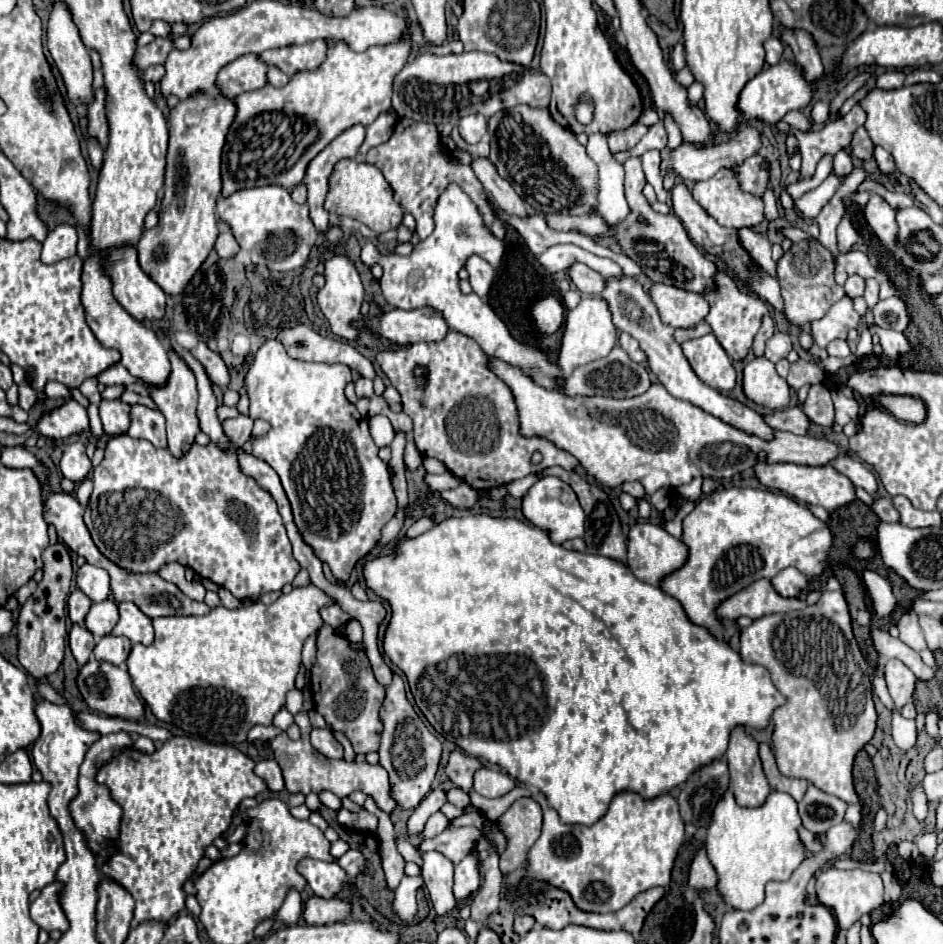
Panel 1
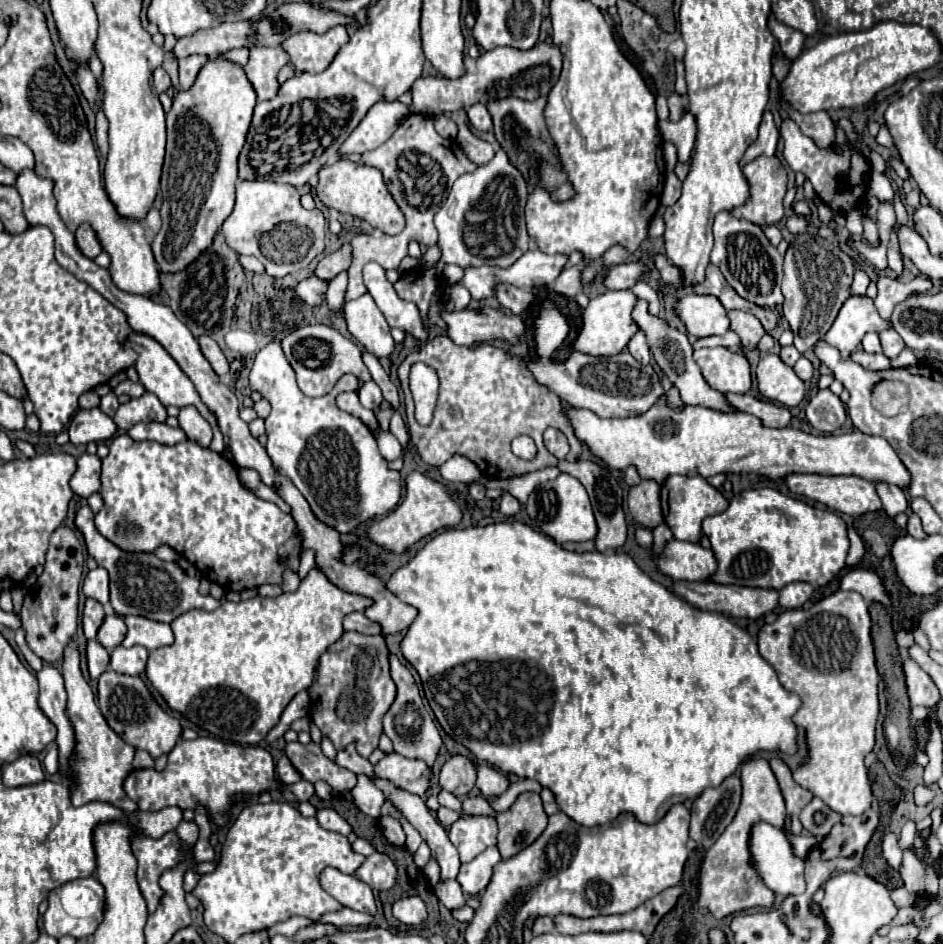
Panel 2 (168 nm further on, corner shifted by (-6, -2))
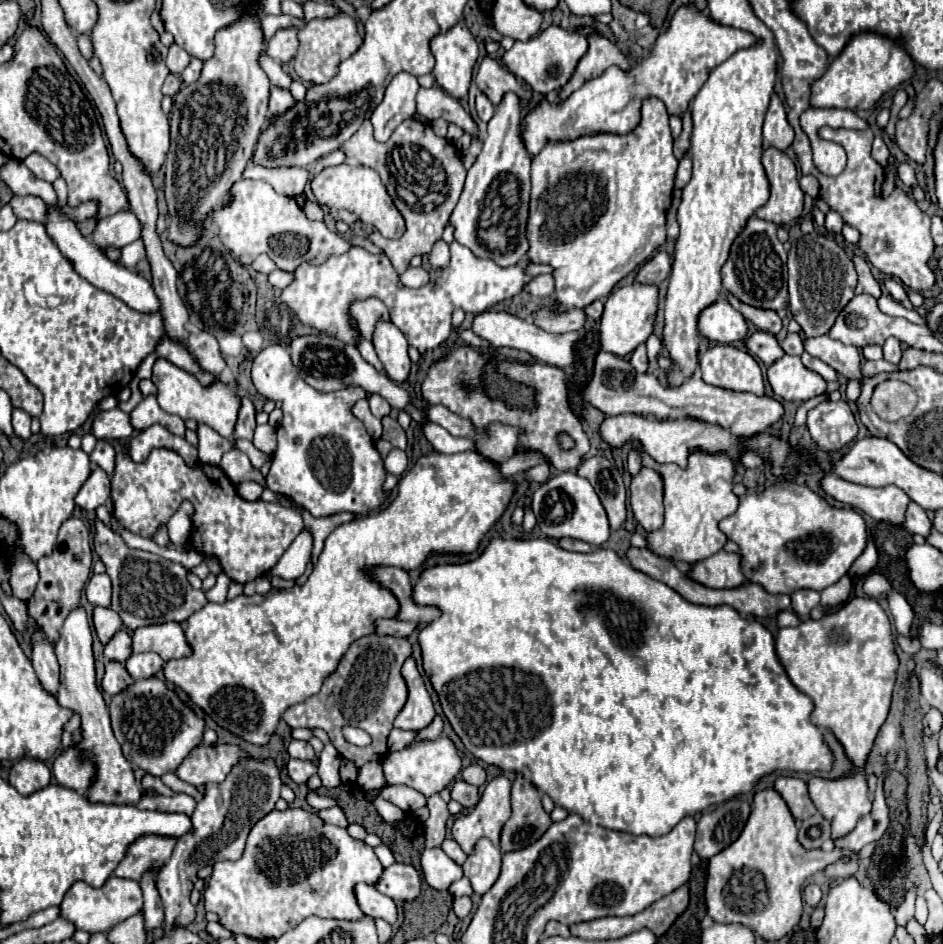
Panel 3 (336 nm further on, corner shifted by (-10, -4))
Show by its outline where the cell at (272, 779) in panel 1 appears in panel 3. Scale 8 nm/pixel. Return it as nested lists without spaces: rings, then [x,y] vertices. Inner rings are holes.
[[[318,756],[316,760],[290,760],[288,762],[288,774],[296,784],[306,784],[310,776],[318,772]]]

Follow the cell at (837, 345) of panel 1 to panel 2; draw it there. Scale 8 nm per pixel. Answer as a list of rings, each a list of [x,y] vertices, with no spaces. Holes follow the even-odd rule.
[[[856,350],[850,354],[852,362],[864,366],[866,370],[886,370],[890,368],[890,360],[884,354],[868,354],[864,350]]]

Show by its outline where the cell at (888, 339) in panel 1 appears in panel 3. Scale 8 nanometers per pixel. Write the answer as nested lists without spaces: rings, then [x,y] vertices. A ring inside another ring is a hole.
[[[888,338],[884,342],[884,360],[892,362],[892,364],[898,364],[902,358],[902,346],[896,338]]]

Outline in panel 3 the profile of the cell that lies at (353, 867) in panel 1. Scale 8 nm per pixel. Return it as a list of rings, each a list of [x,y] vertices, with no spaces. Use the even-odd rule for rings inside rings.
[[[392,864],[382,872],[380,882],[376,888],[390,896],[392,900],[402,900],[402,902],[412,902],[420,894],[420,876],[414,870],[414,866],[408,864]]]

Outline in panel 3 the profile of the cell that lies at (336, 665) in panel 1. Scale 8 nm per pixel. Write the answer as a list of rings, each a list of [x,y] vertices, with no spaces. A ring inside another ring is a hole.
[[[370,634],[370,636],[364,636],[364,648],[362,648],[362,640],[356,640],[348,648],[338,670],[324,680],[322,690],[300,704],[292,704],[282,714],[282,720],[290,728],[326,730],[332,744],[340,752],[340,756],[346,760],[352,760],[356,768],[362,768],[366,762],[380,762],[388,754],[386,740],[390,730],[394,728],[394,718],[404,708],[408,698],[408,688],[400,674],[400,668],[404,660],[410,658],[410,654],[412,654],[412,646],[406,638]],[[346,724],[366,730],[372,738],[372,744],[366,748],[356,748],[348,744],[342,736],[342,726]]]

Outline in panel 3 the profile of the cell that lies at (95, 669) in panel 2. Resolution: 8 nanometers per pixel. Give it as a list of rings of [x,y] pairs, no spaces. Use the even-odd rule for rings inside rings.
[[[120,662],[106,664],[106,674],[102,678],[102,688],[106,694],[116,696],[116,692],[122,692],[132,682],[134,680],[132,680],[132,676],[128,676],[128,670],[124,668],[124,664],[120,664]]]

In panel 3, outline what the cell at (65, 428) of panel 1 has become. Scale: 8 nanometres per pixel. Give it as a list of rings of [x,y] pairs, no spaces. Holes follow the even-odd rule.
[[[120,408],[96,414],[92,422],[92,434],[96,438],[106,438],[106,440],[118,440],[118,438],[132,436],[134,428],[130,424],[130,414],[122,412]]]

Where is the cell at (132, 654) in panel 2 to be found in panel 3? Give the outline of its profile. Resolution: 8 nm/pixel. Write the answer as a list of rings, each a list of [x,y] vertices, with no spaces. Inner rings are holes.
[[[142,652],[142,654],[132,654],[126,660],[126,670],[130,672],[130,676],[134,680],[142,680],[142,678],[152,678],[154,674],[158,674],[164,666],[164,660],[156,654],[156,652]]]

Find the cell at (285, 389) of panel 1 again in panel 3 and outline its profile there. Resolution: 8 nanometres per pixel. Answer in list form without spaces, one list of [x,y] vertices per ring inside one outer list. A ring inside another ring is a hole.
[[[274,344],[264,348],[256,358],[252,366],[252,382],[256,390],[266,396],[268,400],[282,402],[284,418],[278,426],[278,448],[272,454],[270,472],[266,476],[268,488],[272,492],[280,492],[288,496],[292,502],[300,504],[304,510],[308,510],[312,516],[332,516],[338,512],[354,512],[358,516],[368,514],[382,506],[386,502],[388,494],[382,490],[386,470],[384,460],[376,446],[372,444],[372,438],[368,436],[364,424],[352,414],[352,404],[360,400],[360,396],[366,396],[362,388],[344,388],[336,392],[316,392],[312,386],[308,386],[304,380],[300,380],[290,354],[284,346]]]

